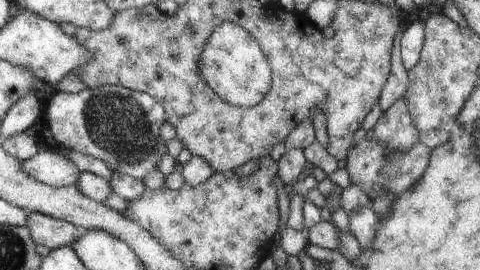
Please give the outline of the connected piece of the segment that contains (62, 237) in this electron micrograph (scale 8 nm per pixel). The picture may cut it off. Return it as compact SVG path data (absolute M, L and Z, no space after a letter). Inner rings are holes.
M28 212L26 227L31 229L32 237L38 245L44 245L50 250L72 245L87 231L86 228L72 225L72 222L38 212Z

